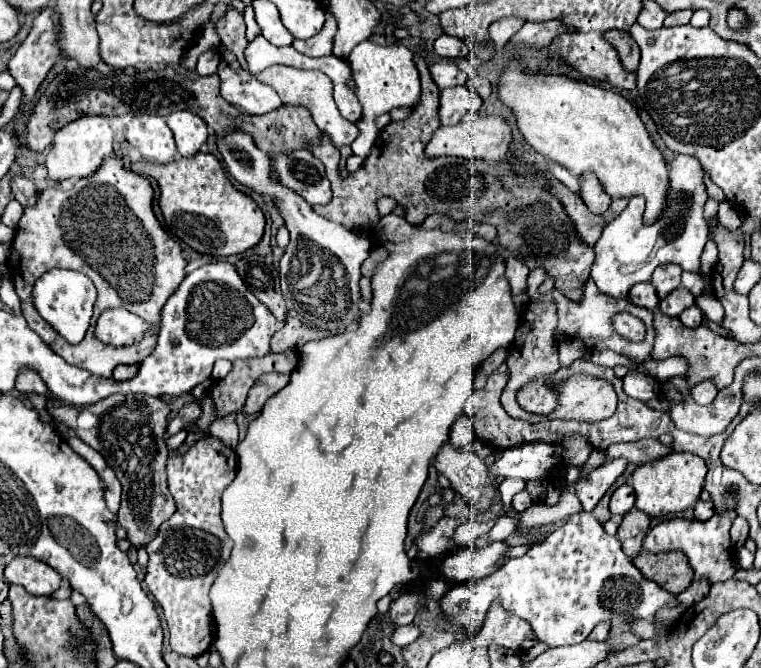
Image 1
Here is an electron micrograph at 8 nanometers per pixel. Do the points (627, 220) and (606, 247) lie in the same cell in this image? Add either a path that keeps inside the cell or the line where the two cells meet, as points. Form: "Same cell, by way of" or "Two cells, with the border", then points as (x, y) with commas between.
Same cell, by way of (613, 234)

